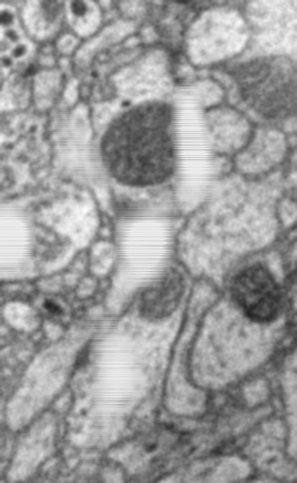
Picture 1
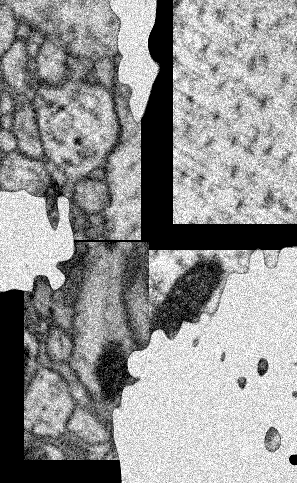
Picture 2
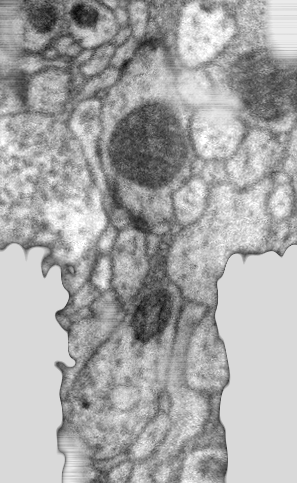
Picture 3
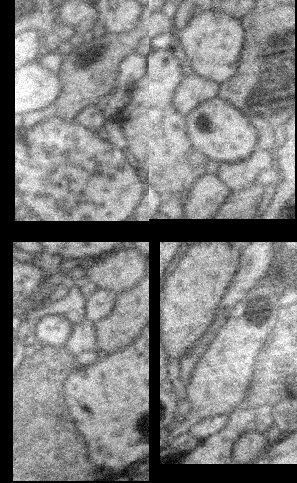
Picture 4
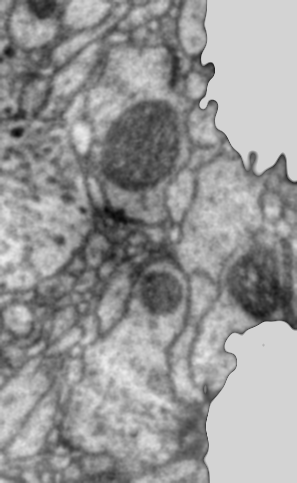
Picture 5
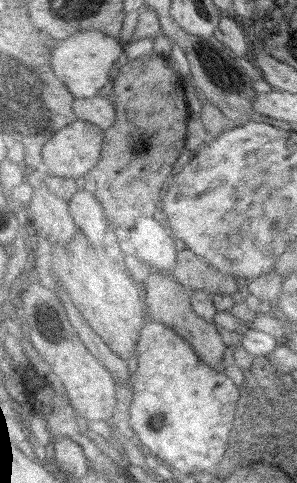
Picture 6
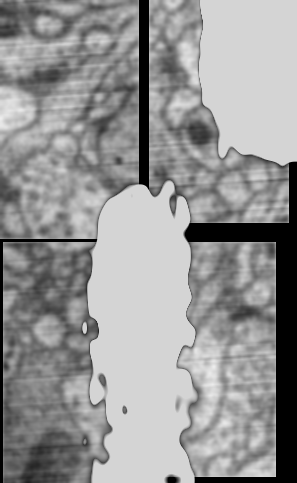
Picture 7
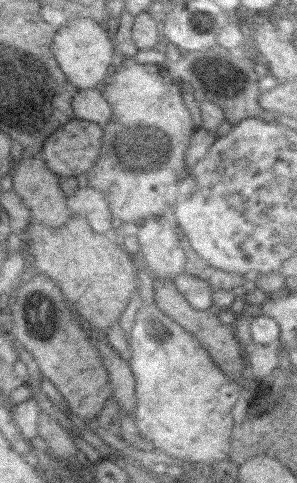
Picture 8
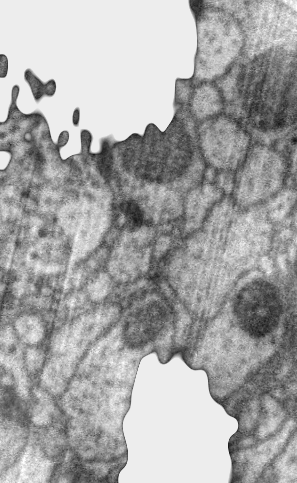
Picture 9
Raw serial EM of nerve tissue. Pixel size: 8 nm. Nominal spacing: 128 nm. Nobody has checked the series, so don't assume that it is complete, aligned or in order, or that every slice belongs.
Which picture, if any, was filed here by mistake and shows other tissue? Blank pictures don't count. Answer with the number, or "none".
2

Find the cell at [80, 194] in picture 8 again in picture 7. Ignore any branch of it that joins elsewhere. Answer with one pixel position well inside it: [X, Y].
[206, 206]

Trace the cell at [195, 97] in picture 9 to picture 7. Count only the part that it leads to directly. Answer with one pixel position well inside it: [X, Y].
[183, 100]

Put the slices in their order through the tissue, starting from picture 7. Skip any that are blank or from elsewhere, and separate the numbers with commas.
7, 4, 6, 8, 9, 3, 1, 5

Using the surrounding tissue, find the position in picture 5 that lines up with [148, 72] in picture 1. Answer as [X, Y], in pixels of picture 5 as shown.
[155, 64]

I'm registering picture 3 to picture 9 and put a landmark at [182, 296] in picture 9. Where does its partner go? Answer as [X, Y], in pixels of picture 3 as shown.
[178, 296]

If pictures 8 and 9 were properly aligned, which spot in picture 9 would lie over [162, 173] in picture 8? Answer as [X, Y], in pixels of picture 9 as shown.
[134, 173]

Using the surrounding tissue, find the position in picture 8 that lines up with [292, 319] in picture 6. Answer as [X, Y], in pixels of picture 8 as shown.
[296, 302]

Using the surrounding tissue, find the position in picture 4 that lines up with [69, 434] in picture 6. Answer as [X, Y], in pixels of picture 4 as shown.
[246, 416]

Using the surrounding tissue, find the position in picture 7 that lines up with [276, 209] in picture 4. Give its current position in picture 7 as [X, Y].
[269, 213]

